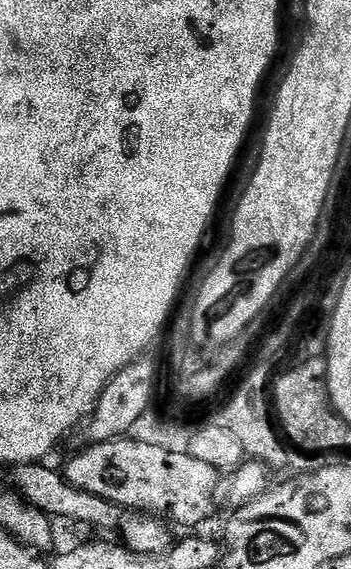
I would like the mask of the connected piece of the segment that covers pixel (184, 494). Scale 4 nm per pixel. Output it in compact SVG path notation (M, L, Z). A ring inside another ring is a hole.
M125 437L86 445L83 451L76 452L67 461L64 476L75 489L112 501L120 508L138 507L134 509L155 517L171 515L182 527L198 527L201 523L208 522L214 515L220 471L188 454L170 453L160 449L159 446L144 444L142 441Z

